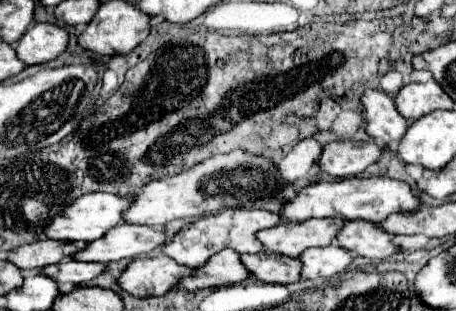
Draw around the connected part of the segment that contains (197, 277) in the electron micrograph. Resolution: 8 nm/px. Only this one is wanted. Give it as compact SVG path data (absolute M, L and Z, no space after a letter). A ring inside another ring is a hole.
M230 248L220 250L206 262L206 266L194 268L194 272L188 278L182 278L178 282L178 288L184 288L188 292L198 290L198 288L216 288L216 286L226 286L234 284L248 278L248 270L240 262L240 254L236 254Z

